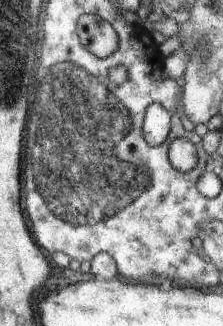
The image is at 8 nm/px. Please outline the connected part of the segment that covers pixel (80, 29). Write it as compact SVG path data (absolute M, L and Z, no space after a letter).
M80 19L77 23L77 34L80 43L98 58L108 58L119 46L118 34L112 25L103 19Z

